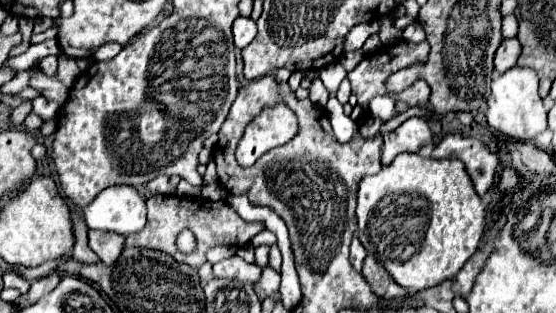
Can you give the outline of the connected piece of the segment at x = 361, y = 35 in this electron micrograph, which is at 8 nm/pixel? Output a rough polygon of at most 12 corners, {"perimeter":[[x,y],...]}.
{"perimeter":[[380,21],[356,25],[348,39],[346,51],[356,51],[364,41],[380,31]]}

